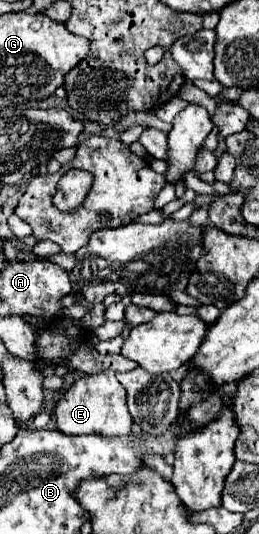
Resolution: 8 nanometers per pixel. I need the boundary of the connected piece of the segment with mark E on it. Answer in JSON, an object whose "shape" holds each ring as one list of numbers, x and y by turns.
{"shape":[[102,371,96,375,80,377,56,403,56,423,58,429,66,435,106,435,106,437,118,437,118,435,130,435,134,421,126,409,126,397,124,387,116,379,114,371]]}

